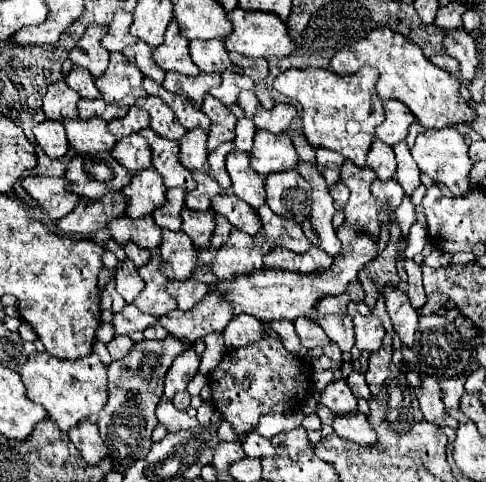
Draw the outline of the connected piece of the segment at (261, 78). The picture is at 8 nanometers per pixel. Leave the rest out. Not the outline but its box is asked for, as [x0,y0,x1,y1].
[231,53,275,109]

